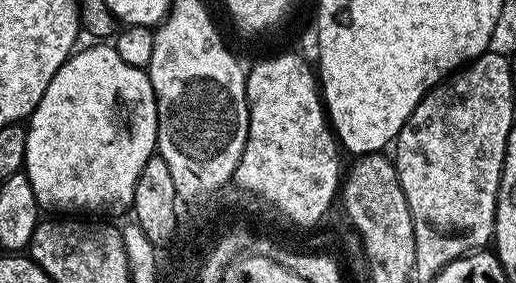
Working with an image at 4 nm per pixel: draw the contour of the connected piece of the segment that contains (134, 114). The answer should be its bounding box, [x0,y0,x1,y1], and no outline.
[23,43,157,215]

